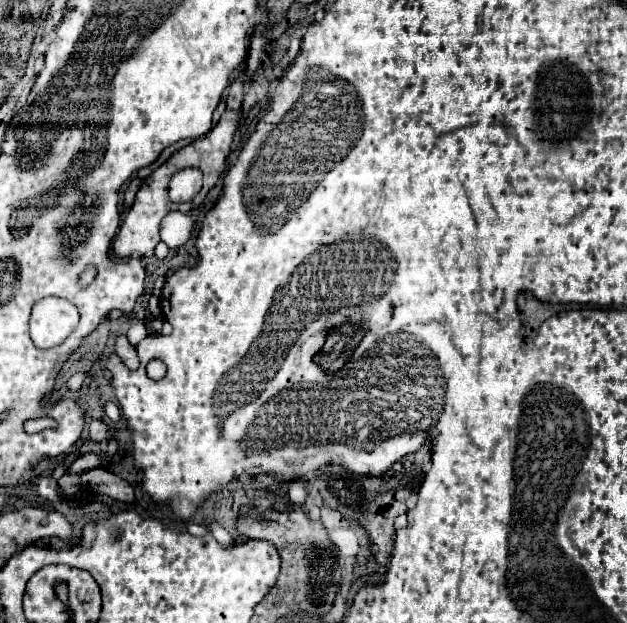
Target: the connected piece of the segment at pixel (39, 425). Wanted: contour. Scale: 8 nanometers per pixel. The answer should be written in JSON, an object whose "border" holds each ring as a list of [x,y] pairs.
{"border":[[[48,417],[30,419],[30,421],[24,423],[24,431],[26,433],[38,433],[38,431],[44,431],[44,429],[50,429],[50,427],[56,427],[56,421],[54,419],[48,419]]]}

